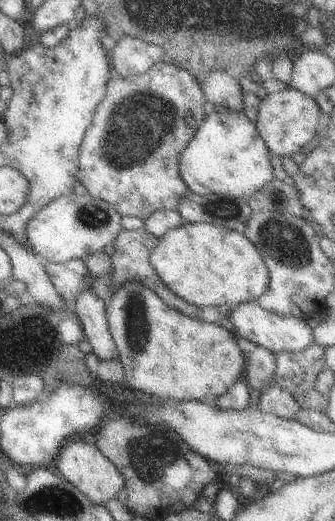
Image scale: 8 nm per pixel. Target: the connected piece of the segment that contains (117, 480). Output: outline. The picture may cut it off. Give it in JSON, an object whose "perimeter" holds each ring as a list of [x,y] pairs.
{"perimeter":[[[69,440],[60,451],[57,460],[57,470],[70,483],[73,484],[84,496],[94,503],[106,505],[115,499],[123,489],[124,479],[119,470],[99,451],[95,442],[87,440]]]}

